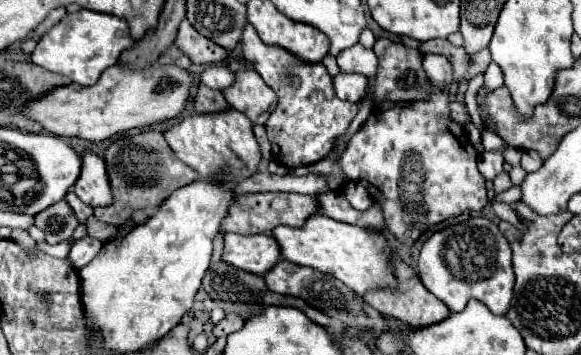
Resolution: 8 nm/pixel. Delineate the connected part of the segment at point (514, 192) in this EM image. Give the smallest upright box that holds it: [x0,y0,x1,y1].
[489,185,520,205]

